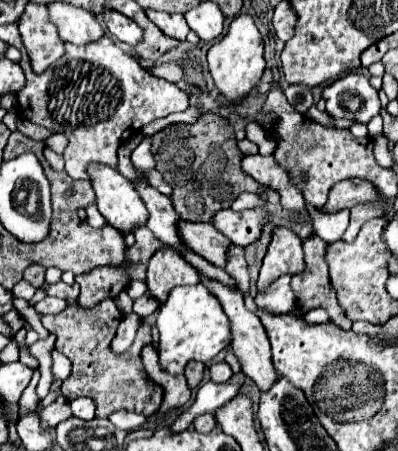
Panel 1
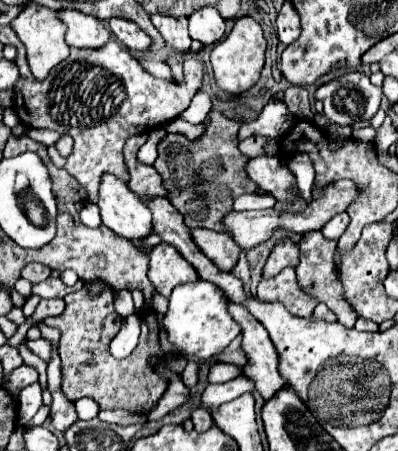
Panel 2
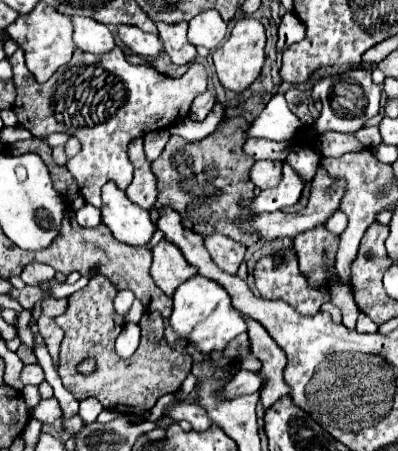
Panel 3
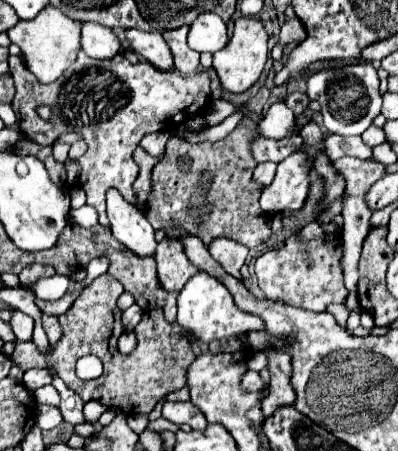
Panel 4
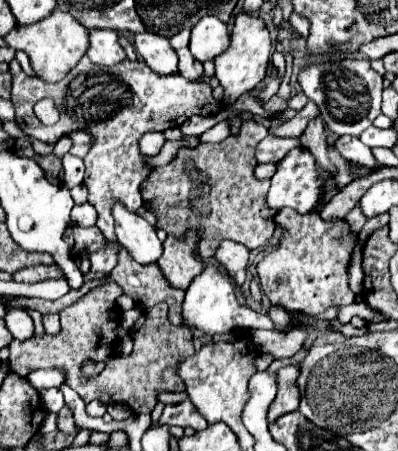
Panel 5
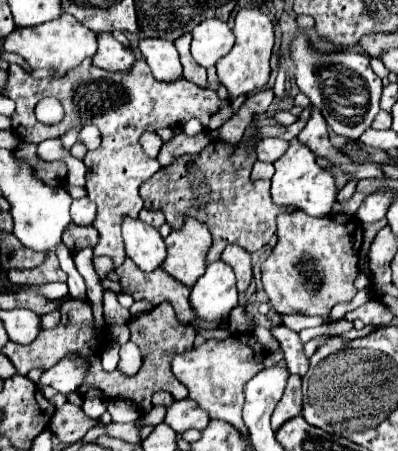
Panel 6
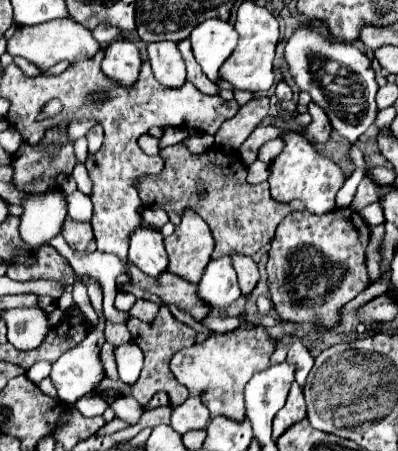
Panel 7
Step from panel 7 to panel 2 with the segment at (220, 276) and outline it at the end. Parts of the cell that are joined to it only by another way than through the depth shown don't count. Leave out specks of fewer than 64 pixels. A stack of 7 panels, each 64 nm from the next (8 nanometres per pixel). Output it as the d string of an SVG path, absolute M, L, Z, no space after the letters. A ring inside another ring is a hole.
M196 280L192 284L182 284L172 290L168 312L162 316L162 328L166 332L168 344L174 352L166 354L166 364L170 366L174 360L200 358L208 360L218 356L238 334L240 326L226 312L226 296L212 282Z

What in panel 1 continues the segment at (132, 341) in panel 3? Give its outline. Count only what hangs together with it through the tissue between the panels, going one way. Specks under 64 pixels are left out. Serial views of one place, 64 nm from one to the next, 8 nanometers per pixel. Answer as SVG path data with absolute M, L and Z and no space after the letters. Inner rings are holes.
M134 312L124 314L124 318L122 318L120 326L118 326L118 334L116 334L116 338L112 340L114 352L124 352L124 350L132 344L138 326L140 326L140 316L138 316L138 314L134 314Z

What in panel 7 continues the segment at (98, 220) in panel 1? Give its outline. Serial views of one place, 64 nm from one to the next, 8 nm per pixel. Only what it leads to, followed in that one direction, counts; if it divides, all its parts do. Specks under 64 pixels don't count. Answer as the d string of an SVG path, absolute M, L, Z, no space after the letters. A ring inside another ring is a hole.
M74 192L74 194L66 196L66 200L68 200L68 212L70 212L72 220L90 222L90 218L92 218L92 200L86 194Z

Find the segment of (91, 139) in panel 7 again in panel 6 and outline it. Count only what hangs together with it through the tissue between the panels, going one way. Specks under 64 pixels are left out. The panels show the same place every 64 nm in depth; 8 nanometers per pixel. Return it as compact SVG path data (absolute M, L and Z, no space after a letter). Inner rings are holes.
M92 126L90 130L82 130L80 132L80 140L86 144L88 150L94 150L100 144L100 132Z

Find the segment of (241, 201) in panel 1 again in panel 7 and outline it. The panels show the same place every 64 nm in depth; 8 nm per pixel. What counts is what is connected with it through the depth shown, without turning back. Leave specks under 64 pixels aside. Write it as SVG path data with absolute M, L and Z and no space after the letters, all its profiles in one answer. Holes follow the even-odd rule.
M282 116L274 122L274 126L282 128L286 132L284 136L284 150L278 158L272 160L270 164L270 178L268 178L268 184L270 184L270 194L276 202L290 202L290 200L302 200L306 210L312 212L312 214L324 214L324 212L332 212L336 208L334 204L334 198L336 198L336 192L340 190L340 186L344 184L344 176L342 176L342 170L330 160L330 158L324 158L322 154L318 154L316 148L312 148L312 144L296 130L288 130L288 126L284 124Z

